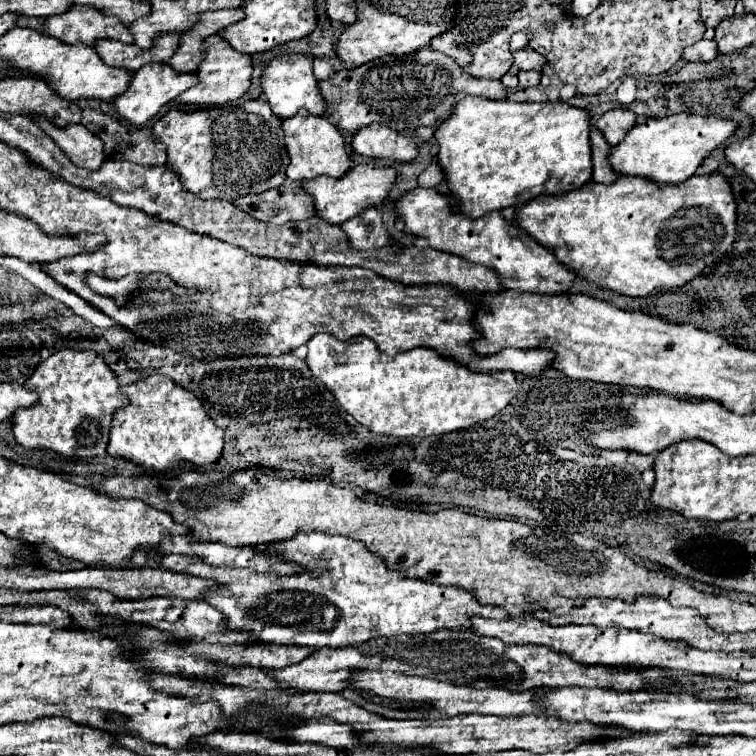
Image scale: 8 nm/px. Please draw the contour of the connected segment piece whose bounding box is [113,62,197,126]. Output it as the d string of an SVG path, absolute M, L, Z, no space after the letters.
M165 62L163 64L147 64L143 68L139 68L137 72L133 72L133 78L129 82L129 88L127 92L119 94L115 100L113 100L113 106L115 106L115 112L119 114L119 118L135 124L135 126L141 126L145 124L147 120L151 120L167 102L171 102L173 98L177 98L181 92L185 92L187 88L195 86L195 74L183 74L183 72L175 72L171 70Z

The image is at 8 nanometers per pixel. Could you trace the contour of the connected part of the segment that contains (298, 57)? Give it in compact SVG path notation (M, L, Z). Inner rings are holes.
M289 54L285 58L273 58L269 62L269 66L265 68L263 76L261 76L261 88L263 94L273 110L273 114L281 120L291 118L299 112L299 108L305 106L305 110L309 110L311 114L323 114L325 112L325 102L321 98L321 92L317 88L317 80L313 76L313 68L311 68L311 60L313 56L305 56L305 54Z

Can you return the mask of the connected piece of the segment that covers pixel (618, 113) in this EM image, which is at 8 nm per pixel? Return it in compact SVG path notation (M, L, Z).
M613 108L613 110L607 110L597 120L597 128L603 132L607 142L613 146L613 144L621 142L621 138L627 134L627 130L635 124L635 118L637 118L637 114L627 108Z

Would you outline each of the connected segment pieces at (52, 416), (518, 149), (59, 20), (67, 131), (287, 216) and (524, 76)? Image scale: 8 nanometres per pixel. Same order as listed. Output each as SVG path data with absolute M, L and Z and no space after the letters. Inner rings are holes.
M59 350L47 360L43 360L33 376L25 382L29 390L39 394L39 400L29 408L19 408L13 414L13 434L15 440L31 450L45 448L71 458L101 458L107 454L109 428L115 410L127 406L127 396L123 396L115 372L105 364L105 360L93 350Z
M467 96L459 102L453 116L435 130L435 142L439 146L437 164L445 174L449 198L453 200L455 210L469 218L479 218L491 210L527 202L539 194L571 192L591 180L589 114L583 108L563 102L529 104Z
M71 6L63 14L53 14L45 18L45 34L53 36L65 44L85 42L91 46L99 38L113 38L123 44L131 44L131 32L119 22L119 18L107 16L95 8Z
M31 116L33 122L39 124L39 128L53 138L53 142L69 156L69 160L87 170L97 170L101 162L105 160L103 154L103 142L95 138L83 124L71 124L67 128L53 126L45 116Z
M287 182L285 186L267 190L263 194L249 194L235 200L233 204L257 220L271 224L305 220L315 214L313 200L301 190L299 182Z
M527 70L527 72L519 72L517 74L519 78L519 86L521 88L529 88L529 86L539 86L539 80L541 80L541 72L535 72L535 70Z

